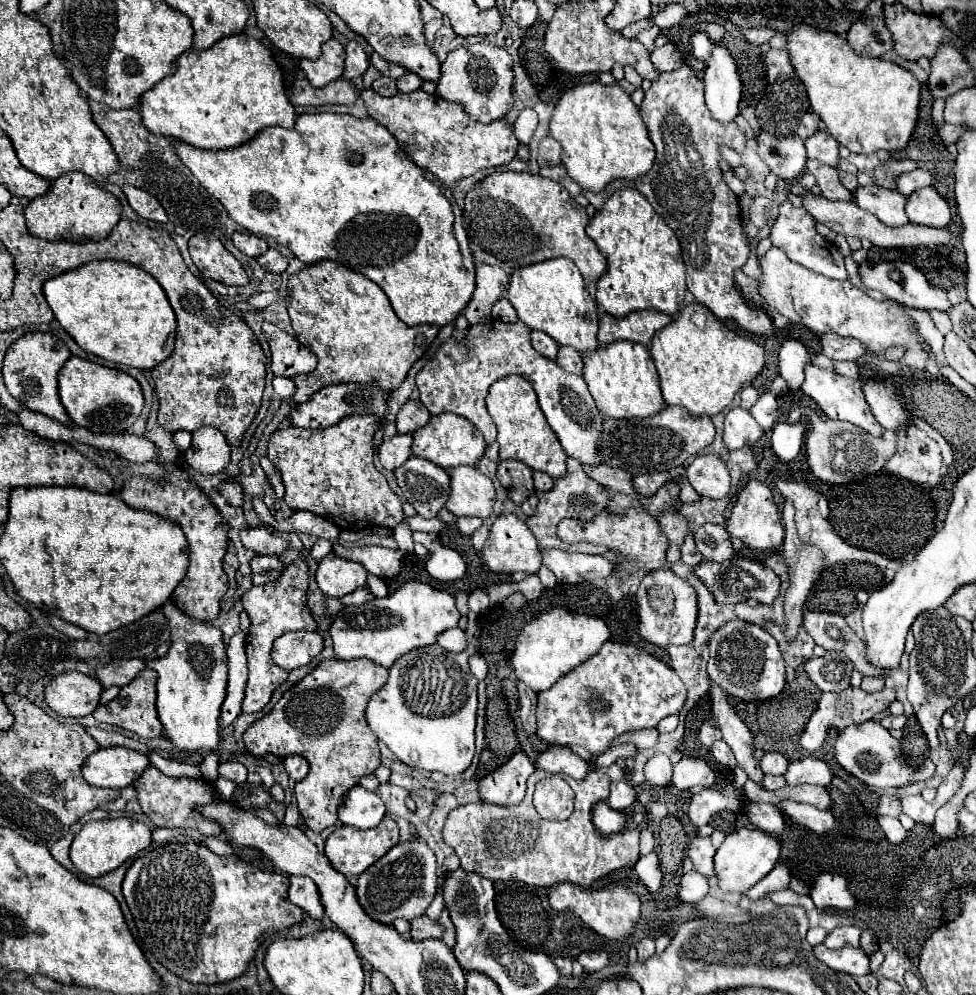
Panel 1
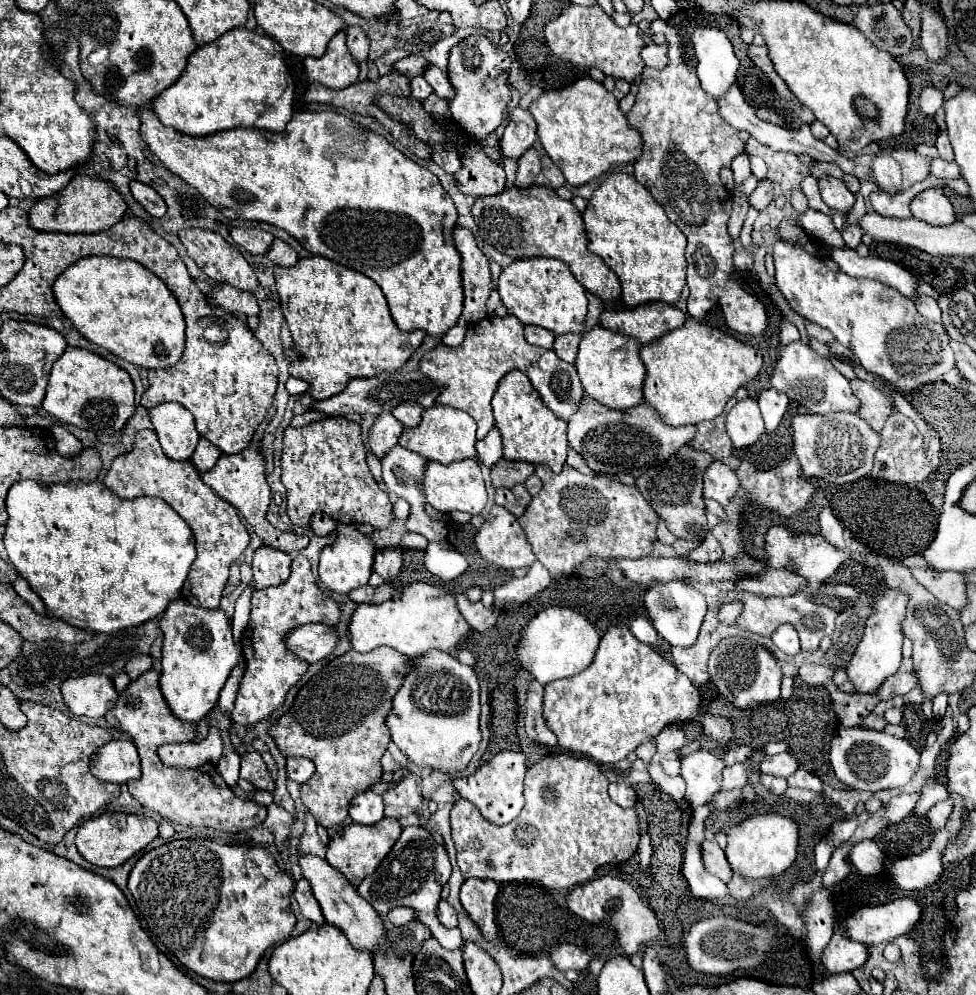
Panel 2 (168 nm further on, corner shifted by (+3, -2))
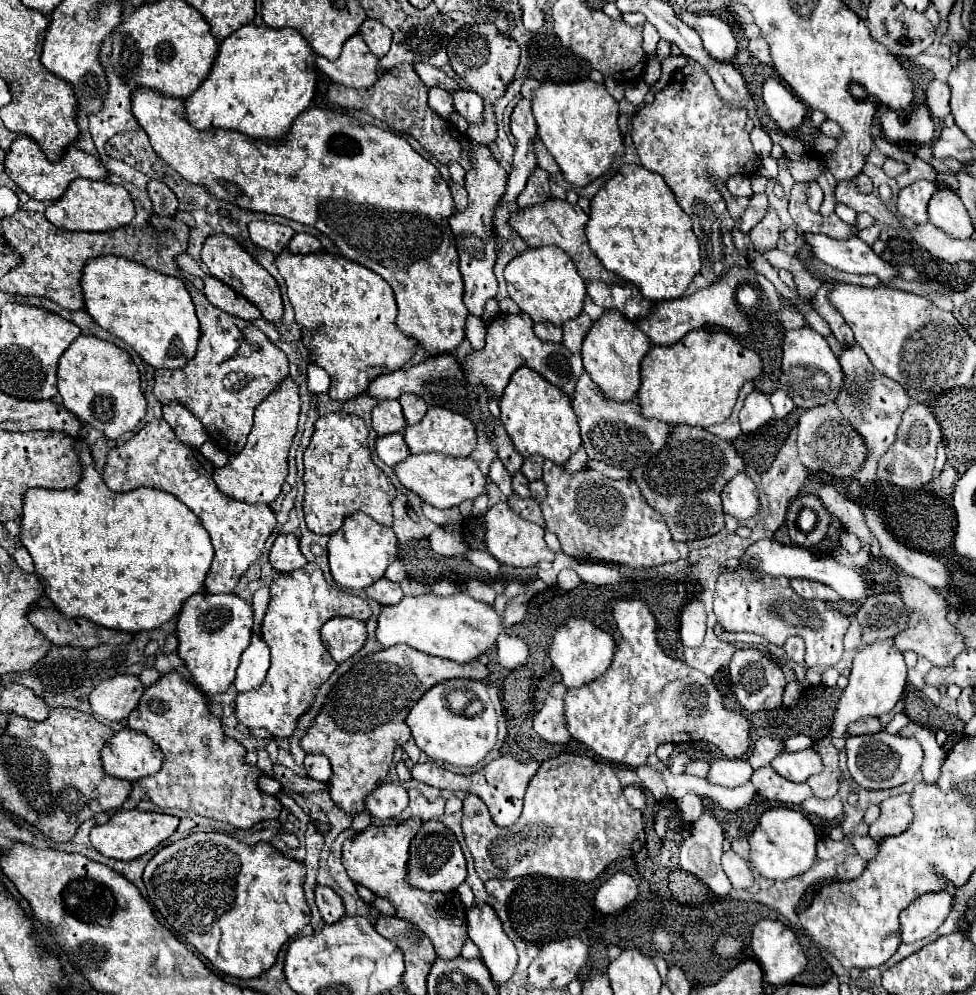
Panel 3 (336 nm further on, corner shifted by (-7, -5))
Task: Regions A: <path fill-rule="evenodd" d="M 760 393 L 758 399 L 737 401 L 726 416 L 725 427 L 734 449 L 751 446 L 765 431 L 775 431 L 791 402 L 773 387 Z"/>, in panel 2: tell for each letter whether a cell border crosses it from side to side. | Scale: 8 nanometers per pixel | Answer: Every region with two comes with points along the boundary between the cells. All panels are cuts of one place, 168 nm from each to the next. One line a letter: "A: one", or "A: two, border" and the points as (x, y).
A: two, border (758, 399), (758, 408), (766, 430)

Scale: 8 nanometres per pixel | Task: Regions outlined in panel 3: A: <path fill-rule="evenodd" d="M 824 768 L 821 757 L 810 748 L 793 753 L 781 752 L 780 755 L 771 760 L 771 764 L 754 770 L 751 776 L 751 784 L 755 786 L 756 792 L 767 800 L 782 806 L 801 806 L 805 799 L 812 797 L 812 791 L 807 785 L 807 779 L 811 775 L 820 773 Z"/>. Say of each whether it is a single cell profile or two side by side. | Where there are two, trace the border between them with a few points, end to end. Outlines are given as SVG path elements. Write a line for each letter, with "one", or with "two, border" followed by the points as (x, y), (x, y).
A: two, border (771, 764), (770, 766), (785, 778), (795, 782), (805, 782)

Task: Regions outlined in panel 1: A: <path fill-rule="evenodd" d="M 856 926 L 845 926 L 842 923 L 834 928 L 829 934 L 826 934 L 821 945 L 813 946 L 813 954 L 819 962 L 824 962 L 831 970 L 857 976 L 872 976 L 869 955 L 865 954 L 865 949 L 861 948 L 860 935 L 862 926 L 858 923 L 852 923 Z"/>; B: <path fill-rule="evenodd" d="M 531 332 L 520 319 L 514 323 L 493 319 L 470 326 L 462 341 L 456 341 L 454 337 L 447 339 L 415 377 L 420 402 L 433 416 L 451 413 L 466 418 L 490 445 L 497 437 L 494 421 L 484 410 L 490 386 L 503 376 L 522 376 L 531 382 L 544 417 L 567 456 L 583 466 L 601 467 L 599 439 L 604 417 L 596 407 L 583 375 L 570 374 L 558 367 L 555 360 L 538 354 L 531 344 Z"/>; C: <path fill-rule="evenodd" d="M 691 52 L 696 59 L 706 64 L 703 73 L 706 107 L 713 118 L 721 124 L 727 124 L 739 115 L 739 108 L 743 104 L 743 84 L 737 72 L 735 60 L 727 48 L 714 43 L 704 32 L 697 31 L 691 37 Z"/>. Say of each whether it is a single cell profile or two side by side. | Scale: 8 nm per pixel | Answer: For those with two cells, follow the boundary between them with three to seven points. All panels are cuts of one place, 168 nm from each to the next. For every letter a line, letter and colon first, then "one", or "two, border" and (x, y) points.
A: two, border (821, 945), (824, 944), (829, 948), (846, 945), (860, 947)
B: one
C: one

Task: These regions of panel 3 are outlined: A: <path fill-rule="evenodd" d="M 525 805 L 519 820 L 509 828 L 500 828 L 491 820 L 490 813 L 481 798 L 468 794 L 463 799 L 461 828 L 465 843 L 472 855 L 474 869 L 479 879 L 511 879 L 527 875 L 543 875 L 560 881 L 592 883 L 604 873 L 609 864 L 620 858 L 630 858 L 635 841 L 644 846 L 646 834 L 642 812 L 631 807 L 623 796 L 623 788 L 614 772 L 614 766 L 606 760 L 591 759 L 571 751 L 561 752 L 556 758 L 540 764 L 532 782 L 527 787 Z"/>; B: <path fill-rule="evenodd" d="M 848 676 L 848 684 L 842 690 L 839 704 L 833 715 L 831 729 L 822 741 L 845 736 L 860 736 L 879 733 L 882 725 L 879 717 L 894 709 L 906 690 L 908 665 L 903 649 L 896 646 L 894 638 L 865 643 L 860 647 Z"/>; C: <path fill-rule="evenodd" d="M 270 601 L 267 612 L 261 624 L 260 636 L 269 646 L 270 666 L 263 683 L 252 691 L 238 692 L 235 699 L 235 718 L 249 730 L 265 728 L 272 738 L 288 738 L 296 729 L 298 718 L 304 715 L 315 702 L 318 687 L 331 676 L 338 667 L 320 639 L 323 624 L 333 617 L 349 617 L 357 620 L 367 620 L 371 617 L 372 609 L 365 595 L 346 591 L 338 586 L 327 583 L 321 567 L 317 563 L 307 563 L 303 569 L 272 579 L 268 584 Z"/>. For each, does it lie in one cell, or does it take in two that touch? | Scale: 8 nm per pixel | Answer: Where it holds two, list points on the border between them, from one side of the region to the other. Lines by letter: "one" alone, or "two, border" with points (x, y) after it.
A: one
B: two, border (878, 717), (867, 716), (856, 720), (848, 728), (848, 735)
C: one

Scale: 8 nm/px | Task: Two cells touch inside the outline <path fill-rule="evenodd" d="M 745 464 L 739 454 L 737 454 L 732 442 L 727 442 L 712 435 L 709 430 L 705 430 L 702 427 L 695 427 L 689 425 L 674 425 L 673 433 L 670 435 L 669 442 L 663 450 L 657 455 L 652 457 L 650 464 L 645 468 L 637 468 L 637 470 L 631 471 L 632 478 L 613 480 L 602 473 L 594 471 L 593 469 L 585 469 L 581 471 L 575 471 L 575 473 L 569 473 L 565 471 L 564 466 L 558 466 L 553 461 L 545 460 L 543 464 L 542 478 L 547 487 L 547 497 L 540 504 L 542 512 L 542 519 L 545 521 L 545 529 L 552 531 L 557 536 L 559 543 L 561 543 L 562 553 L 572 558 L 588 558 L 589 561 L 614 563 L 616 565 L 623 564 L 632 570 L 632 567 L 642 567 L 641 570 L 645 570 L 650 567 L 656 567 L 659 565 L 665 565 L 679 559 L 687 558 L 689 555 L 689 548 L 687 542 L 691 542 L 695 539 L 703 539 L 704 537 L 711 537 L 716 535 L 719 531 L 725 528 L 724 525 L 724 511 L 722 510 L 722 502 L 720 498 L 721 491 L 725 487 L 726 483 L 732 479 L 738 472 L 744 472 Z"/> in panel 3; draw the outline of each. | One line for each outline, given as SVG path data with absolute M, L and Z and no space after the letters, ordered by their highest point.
M682 424L674 425L669 442L663 447L663 450L652 457L650 464L645 468L637 468L637 470L631 471L631 476L633 481L637 482L647 503L654 507L667 522L673 539L687 543L695 539L711 537L725 528L720 494L726 483L736 473L744 472L744 468L745 464L737 454L732 442L724 441L720 437L712 435L705 428Z
M545 460L543 464L542 478L547 487L547 497L540 504L545 529L555 533L561 543L562 553L566 556L618 566L623 564L631 570L632 567L642 567L641 570L645 570L685 559L689 555L687 543L673 539L667 522L647 503L633 478L613 480L588 468L569 473L564 466L558 466L549 460Z

